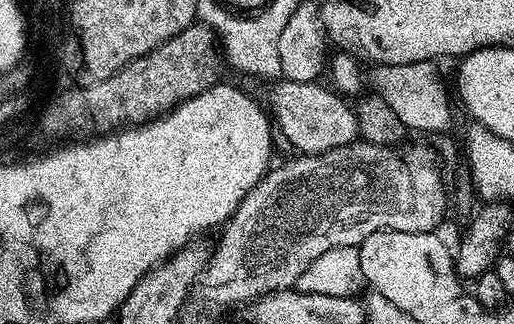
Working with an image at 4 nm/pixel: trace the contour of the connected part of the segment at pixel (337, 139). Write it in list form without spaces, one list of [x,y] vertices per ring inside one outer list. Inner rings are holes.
[[[281,77],[268,85],[264,102],[276,130],[285,134],[285,139],[302,155],[325,155],[348,147],[358,138],[358,112],[349,108],[348,98],[342,97],[332,86],[324,82],[300,83]],[[269,102],[269,103],[268,103]],[[281,130],[281,131],[280,131]]]

